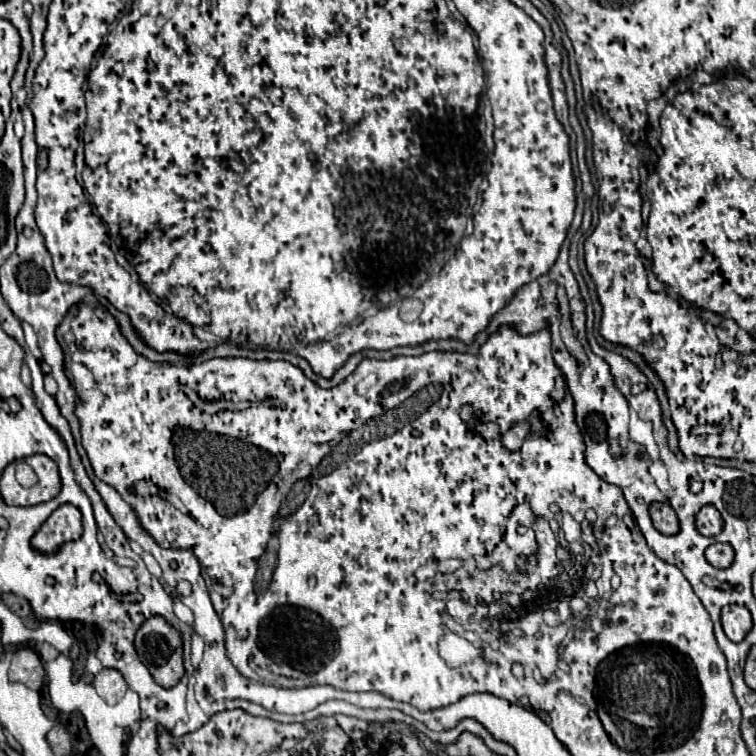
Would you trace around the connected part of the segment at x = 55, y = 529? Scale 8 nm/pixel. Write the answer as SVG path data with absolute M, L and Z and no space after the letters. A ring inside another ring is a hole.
M65 503L49 515L49 519L41 525L41 529L31 539L31 545L41 553L51 553L61 543L79 539L81 533L83 533L81 511L75 505Z

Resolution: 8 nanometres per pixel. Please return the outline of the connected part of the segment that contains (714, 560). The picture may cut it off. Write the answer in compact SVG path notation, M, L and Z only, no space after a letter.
M713 543L707 547L705 557L713 567L729 567L733 563L733 547L729 543Z

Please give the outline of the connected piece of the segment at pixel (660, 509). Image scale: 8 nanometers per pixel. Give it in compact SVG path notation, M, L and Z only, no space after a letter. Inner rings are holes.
M651 503L649 505L649 515L651 515L651 521L655 525L655 529L663 535L673 535L679 531L679 521L677 521L677 515L675 511L671 509L669 503Z

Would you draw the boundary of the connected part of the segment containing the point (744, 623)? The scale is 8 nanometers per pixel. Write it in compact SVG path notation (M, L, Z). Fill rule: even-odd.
M729 605L721 609L721 623L723 623L723 631L725 635L739 643L745 639L745 635L751 631L751 615L745 607L739 605Z

